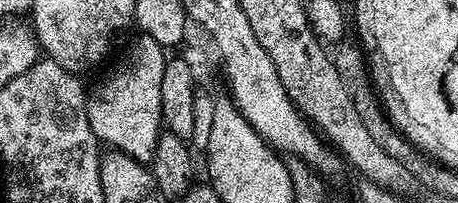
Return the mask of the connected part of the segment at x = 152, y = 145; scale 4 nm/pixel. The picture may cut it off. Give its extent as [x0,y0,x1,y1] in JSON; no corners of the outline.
[87,35,166,165]

